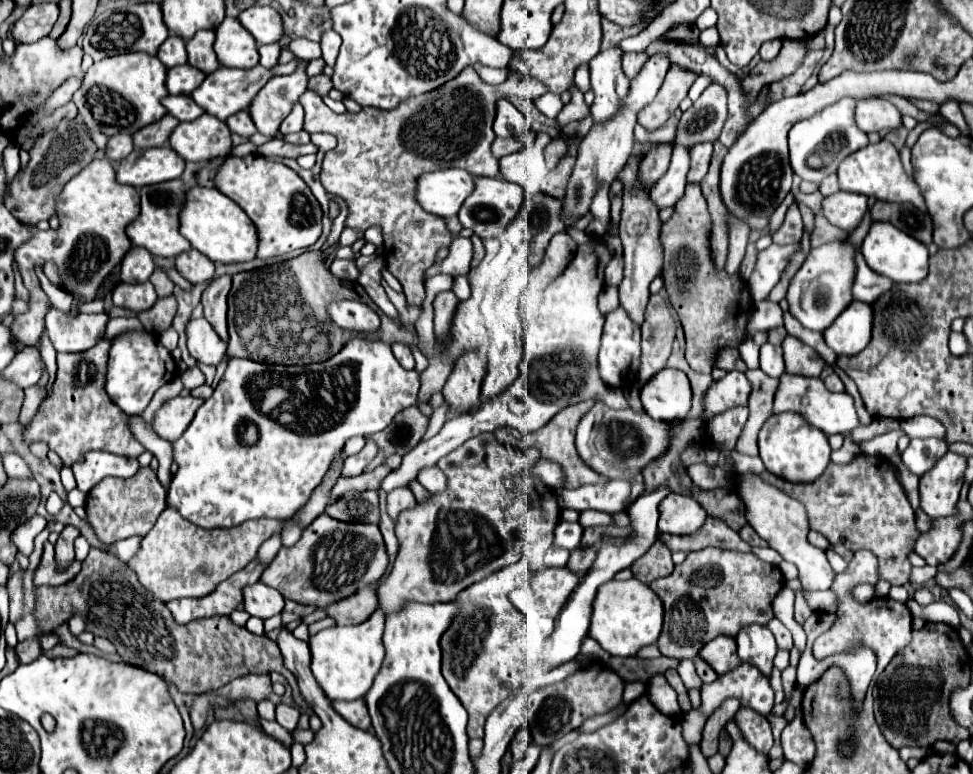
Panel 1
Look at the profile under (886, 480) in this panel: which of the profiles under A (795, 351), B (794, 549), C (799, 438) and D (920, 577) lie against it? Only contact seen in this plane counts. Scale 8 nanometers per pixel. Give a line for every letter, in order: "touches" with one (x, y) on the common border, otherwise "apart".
A: apart
B: touches (789, 496)
C: touches (797, 482)
D: touches (909, 573)

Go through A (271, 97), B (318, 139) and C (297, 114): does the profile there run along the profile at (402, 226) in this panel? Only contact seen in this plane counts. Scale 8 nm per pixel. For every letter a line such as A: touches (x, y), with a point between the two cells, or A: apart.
A: touches (301, 94)
B: touches (329, 134)
C: touches (303, 114)

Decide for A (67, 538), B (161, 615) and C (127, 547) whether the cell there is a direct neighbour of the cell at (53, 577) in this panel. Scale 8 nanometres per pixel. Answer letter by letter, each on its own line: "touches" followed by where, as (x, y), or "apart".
A: touches (56, 564)
B: touches (65, 583)
C: apart

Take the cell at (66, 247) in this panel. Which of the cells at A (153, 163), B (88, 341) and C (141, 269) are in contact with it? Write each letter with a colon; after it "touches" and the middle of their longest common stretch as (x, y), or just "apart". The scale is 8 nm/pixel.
A: touches (121, 183)
B: touches (45, 316)
C: touches (125, 255)

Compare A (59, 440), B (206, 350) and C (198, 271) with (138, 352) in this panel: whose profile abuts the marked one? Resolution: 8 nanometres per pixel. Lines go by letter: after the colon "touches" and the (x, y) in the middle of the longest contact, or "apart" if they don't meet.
A: touches (105, 383)
B: apart
C: apart

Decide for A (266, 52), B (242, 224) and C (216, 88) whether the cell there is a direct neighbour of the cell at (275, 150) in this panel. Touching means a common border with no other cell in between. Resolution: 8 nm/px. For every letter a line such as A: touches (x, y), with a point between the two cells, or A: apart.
A: apart
B: apart
C: apart

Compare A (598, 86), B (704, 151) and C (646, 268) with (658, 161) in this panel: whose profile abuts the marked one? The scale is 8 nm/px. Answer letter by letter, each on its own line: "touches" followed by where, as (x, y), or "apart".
A: apart
B: apart
C: touches (640, 177)

